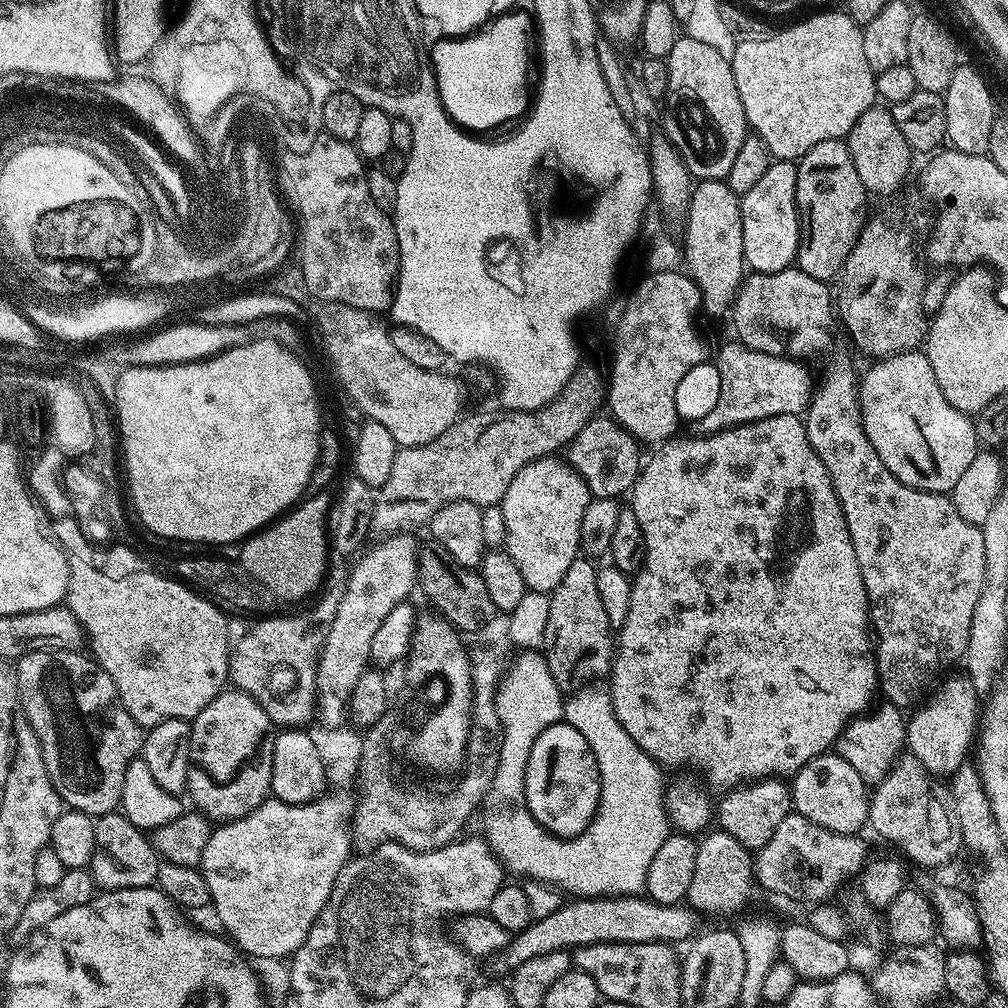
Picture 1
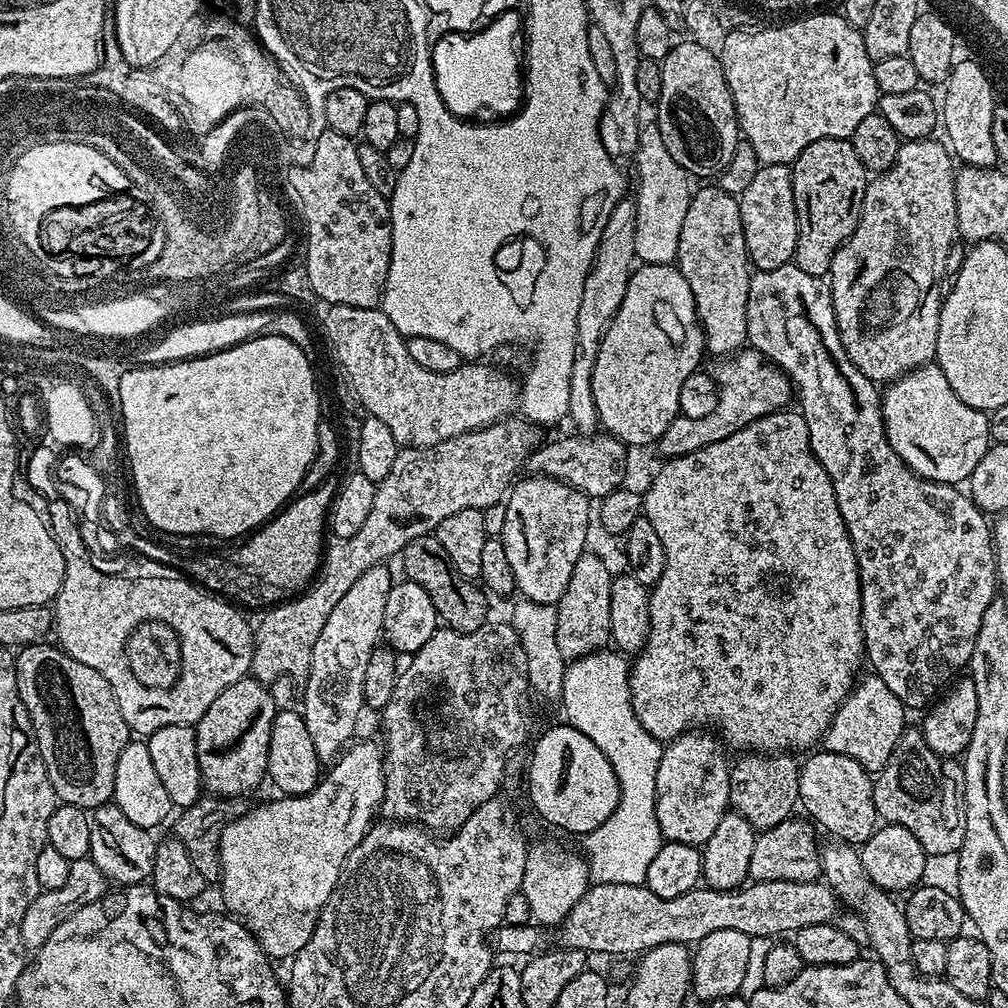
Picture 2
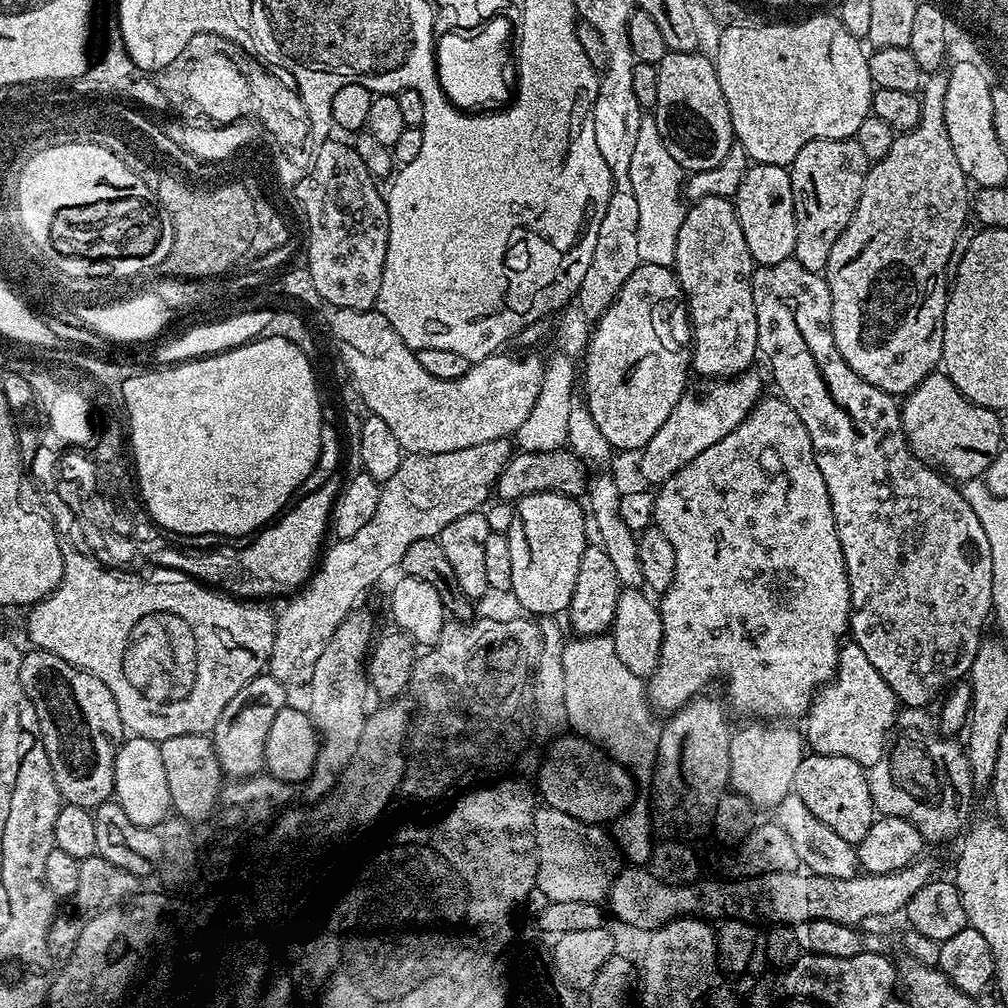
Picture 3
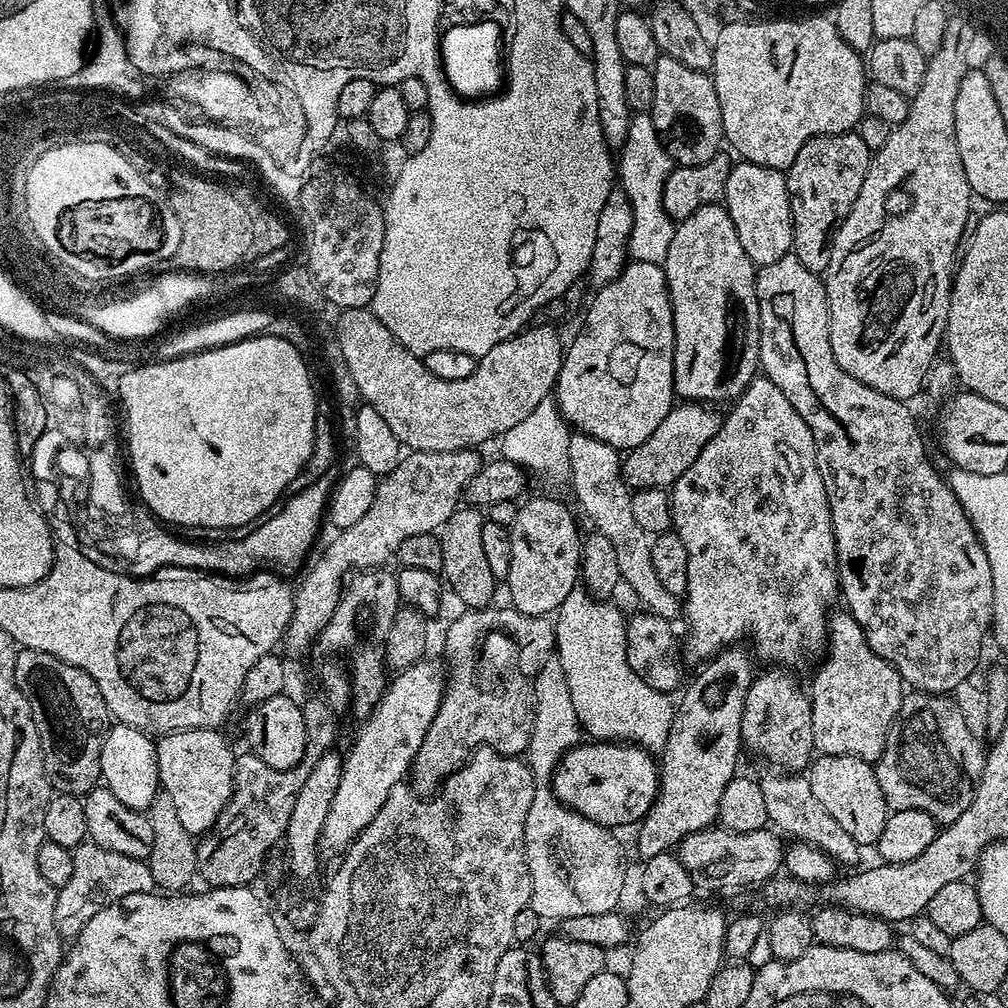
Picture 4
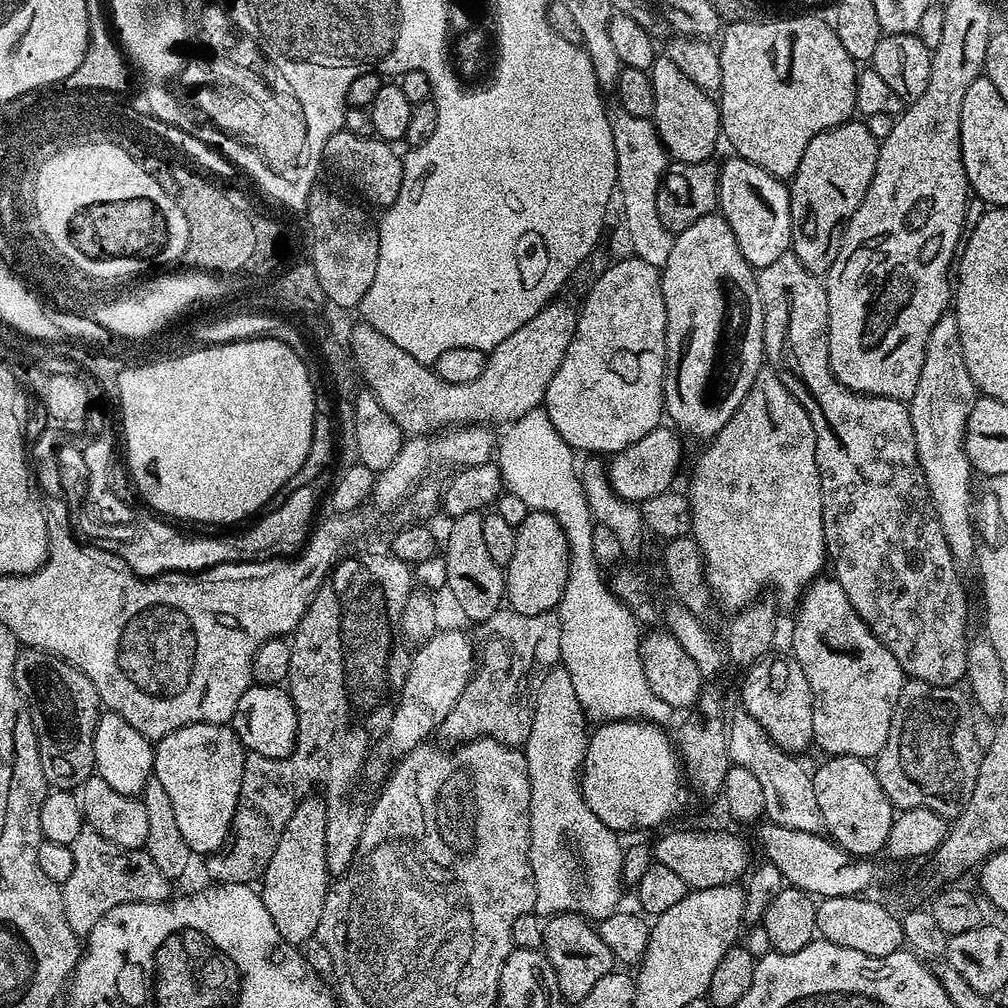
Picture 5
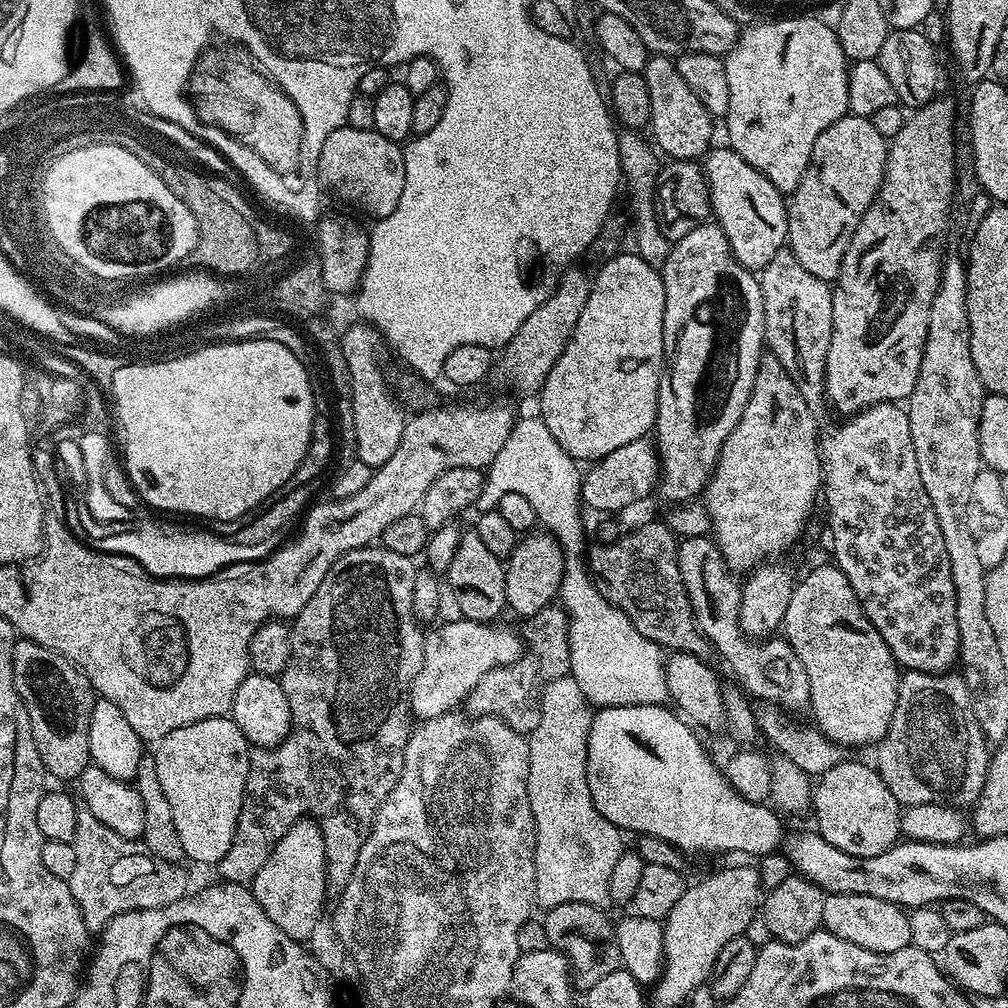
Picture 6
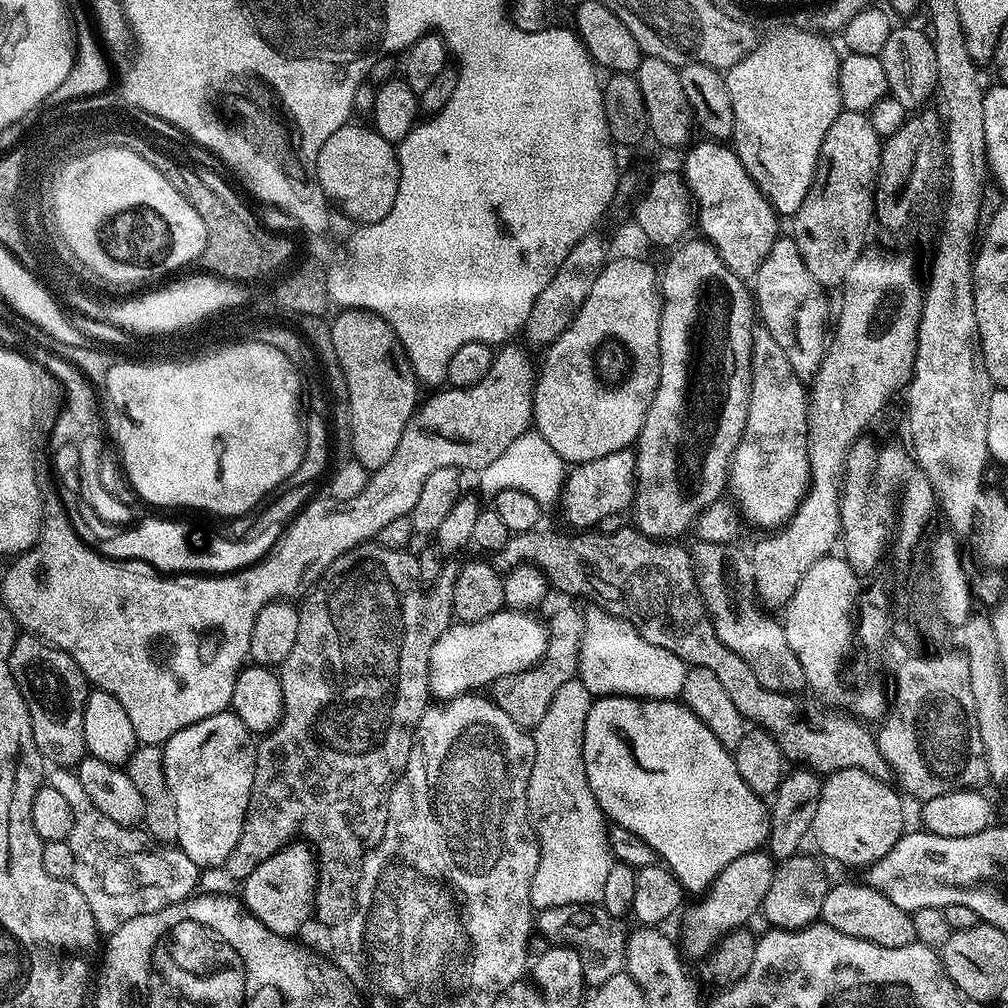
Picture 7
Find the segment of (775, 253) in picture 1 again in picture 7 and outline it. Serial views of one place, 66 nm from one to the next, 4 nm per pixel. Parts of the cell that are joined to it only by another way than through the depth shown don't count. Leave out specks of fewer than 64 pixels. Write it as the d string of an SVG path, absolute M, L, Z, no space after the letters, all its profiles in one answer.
M711 138L701 141L701 144L693 143L687 149L688 157L682 167L682 175L694 195L698 228L704 231L701 232L703 239L718 250L722 262L726 262L726 266L745 282L751 281L766 254L770 254L770 246L774 246L781 235L781 221L776 209L750 178L746 166L742 166L736 149Z

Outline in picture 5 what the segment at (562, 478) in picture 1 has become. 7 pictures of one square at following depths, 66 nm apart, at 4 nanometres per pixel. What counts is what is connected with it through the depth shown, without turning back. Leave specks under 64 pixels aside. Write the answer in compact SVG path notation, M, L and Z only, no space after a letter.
M529 511L526 522L517 528L514 555L506 566L505 599L516 613L534 615L553 611L565 592L566 578L569 577L569 544L565 532L558 522L545 512Z

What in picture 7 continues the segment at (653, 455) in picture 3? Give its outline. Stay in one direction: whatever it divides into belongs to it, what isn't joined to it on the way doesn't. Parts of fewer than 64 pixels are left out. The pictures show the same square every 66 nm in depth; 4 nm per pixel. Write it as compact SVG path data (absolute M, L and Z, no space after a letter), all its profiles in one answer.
M623 448L606 458L577 464L565 475L562 505L564 514L576 530L592 530L610 514L624 514L633 507L636 495L636 453Z

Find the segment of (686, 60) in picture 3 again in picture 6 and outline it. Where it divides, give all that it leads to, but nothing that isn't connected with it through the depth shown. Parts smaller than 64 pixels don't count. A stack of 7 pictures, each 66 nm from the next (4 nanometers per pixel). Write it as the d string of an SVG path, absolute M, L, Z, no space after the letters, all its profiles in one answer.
M649 55L642 74L650 90L650 118L652 119L650 133L652 132L651 139L655 147L661 153L664 151L665 157L674 160L699 161L714 144L712 141L713 116L706 110L706 106L702 106L702 102L698 102L694 90L686 86L682 74L678 74L673 57Z

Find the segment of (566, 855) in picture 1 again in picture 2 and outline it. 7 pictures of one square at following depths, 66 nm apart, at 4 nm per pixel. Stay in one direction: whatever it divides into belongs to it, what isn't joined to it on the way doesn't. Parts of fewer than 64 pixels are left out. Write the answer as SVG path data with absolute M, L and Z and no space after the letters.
M601 650L591 652L581 660L573 660L564 670L564 689L560 695L562 704L568 707L567 723L582 730L614 768L614 774L620 783L618 806L602 826L583 837L584 852L588 863L589 877L597 884L644 884L646 870L650 870L650 862L654 862L654 854L658 854L662 837L658 818L656 817L656 783L658 782L658 762L664 753L664 744L653 738L638 722L632 709L628 674L630 664L619 651Z

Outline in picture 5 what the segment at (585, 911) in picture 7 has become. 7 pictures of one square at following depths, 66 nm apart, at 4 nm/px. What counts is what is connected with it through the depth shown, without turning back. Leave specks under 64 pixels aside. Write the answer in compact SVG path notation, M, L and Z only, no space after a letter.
M563 912L557 916L547 917L544 928L544 945L542 951L548 957L548 963L556 978L556 991L561 1001L578 1006L600 979L606 978L614 970L614 957L610 946L602 942L597 925L587 916L576 912Z

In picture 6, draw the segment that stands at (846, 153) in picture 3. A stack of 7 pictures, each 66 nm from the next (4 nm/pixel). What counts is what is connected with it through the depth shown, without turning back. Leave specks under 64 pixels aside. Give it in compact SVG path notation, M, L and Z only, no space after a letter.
M843 116L818 134L806 174L802 174L802 182L787 201L787 247L814 278L829 282L838 278L850 238L854 238L858 222L880 192L888 145L889 141L874 130L874 122L866 116Z

